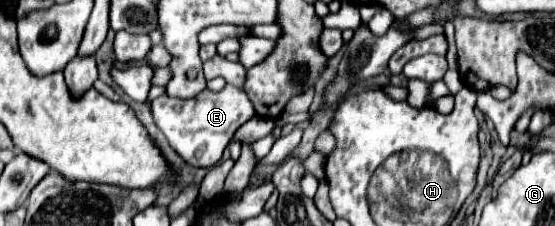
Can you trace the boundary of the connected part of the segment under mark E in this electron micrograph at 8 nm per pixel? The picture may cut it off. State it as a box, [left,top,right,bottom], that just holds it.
[152,85,256,167]

